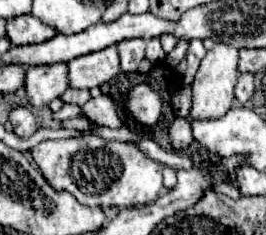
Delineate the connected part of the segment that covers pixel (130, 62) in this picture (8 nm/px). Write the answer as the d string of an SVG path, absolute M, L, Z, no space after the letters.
M130 38L130 40L122 40L118 44L122 72L128 74L128 72L138 70L138 64L144 60L144 48L146 48L146 40L142 40L142 38Z

